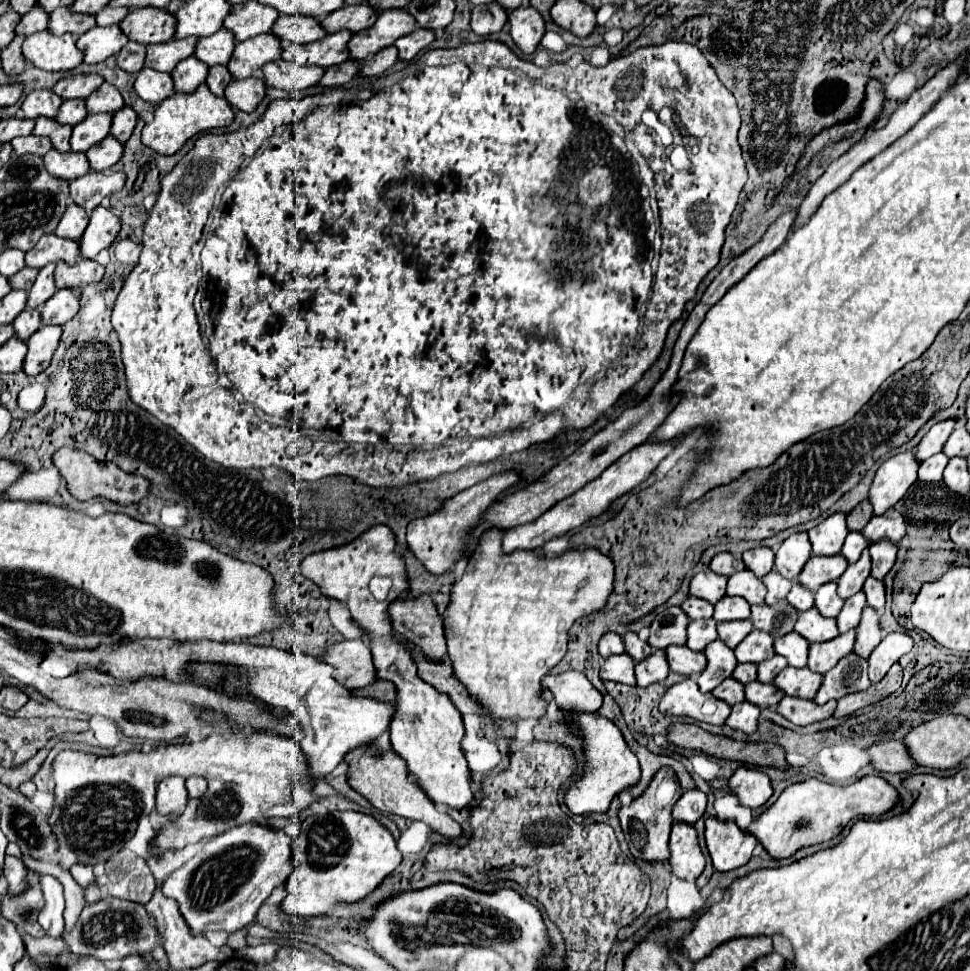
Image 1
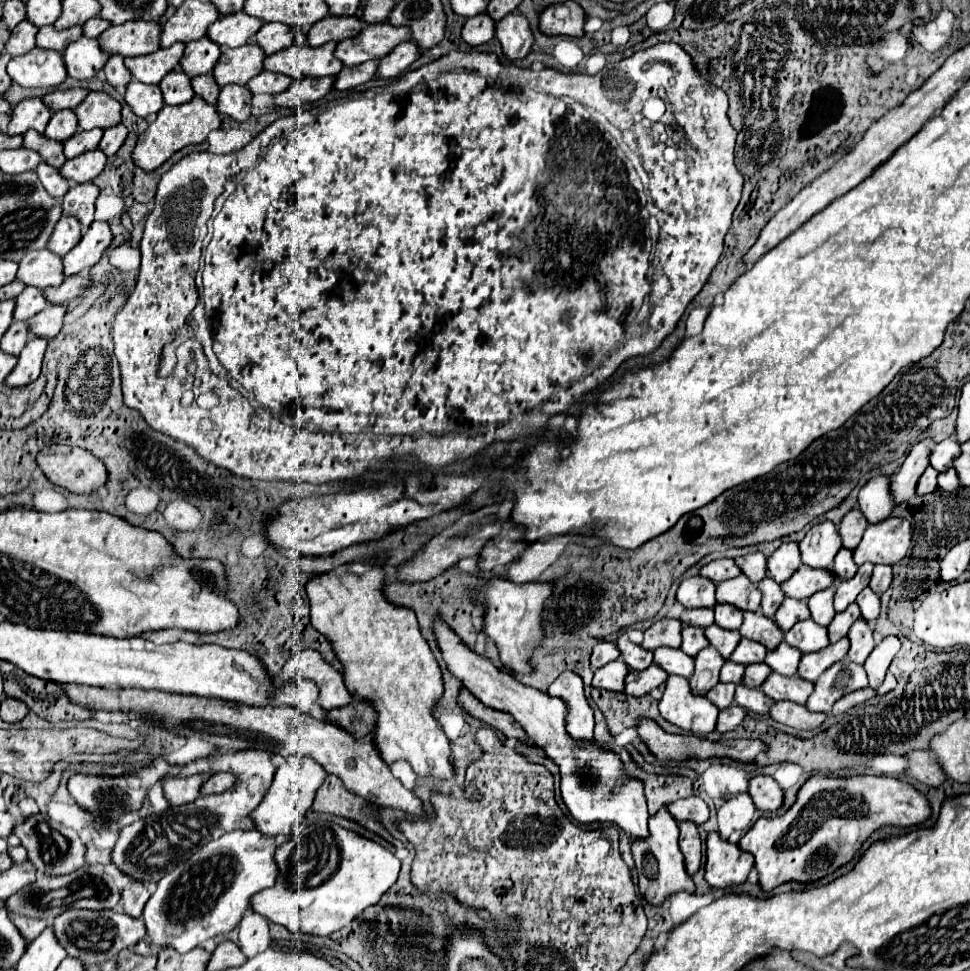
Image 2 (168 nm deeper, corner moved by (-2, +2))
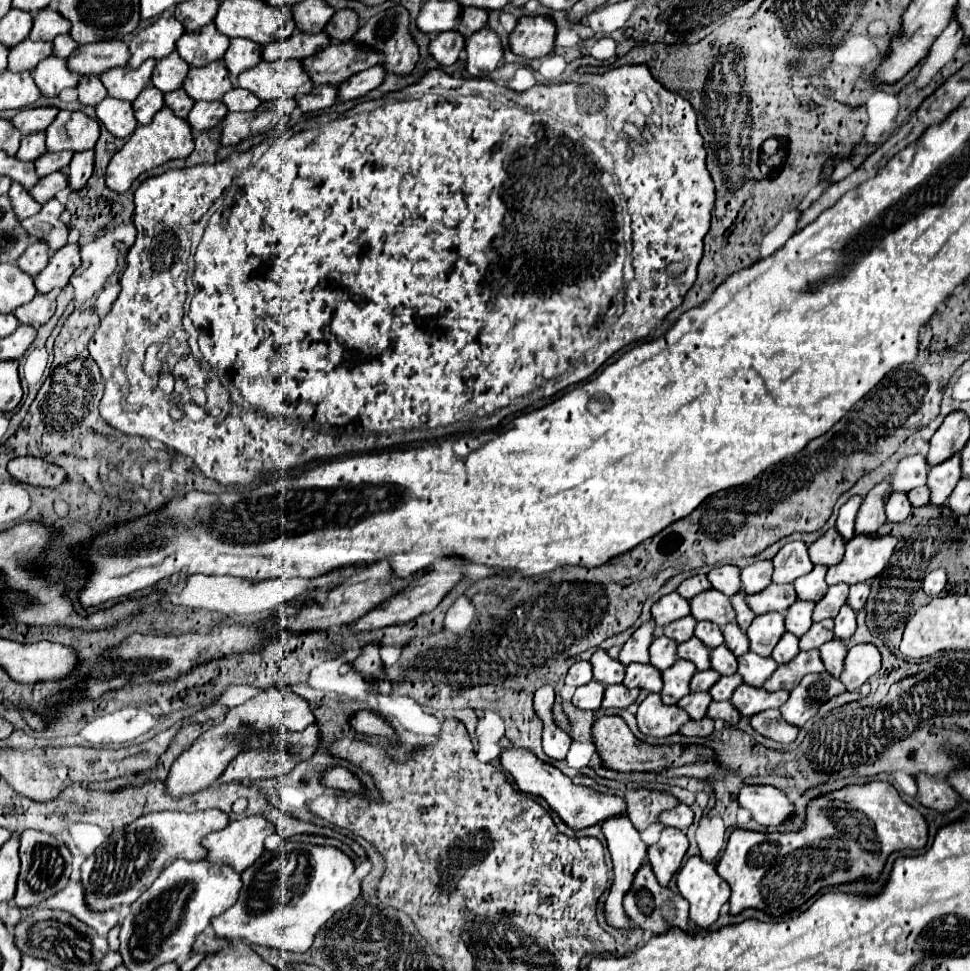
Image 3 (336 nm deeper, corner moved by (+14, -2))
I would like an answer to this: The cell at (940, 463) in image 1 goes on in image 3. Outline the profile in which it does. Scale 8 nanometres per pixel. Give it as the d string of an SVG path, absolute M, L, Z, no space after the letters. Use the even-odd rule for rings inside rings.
M892 493L886 501L886 515L888 521L900 523L904 521L912 511L912 505L908 505L908 493Z

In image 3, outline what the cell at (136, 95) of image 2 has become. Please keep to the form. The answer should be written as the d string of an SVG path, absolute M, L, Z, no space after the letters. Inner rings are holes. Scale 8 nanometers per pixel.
M106 97L102 103L98 103L96 115L98 115L98 121L104 123L110 133L122 139L128 139L138 125L132 113L132 103L116 101L116 97Z

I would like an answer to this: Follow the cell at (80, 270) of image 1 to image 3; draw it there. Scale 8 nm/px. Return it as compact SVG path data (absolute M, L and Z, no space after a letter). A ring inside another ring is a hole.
M36 295L26 305L20 305L14 311L14 315L18 317L20 323L40 327L42 323L46 323L54 315L54 309L56 309L56 299L52 295Z

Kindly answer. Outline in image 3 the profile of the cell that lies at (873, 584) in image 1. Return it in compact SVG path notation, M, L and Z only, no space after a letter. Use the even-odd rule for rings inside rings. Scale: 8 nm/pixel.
M842 605L840 613L836 615L834 635L840 639L850 639L856 631L856 611L850 609L850 605Z

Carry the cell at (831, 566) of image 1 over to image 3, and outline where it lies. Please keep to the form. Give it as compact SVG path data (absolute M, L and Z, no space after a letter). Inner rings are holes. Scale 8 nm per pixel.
M792 583L788 585L768 585L764 591L760 593L754 593L754 595L748 595L746 601L750 605L750 609L756 613L756 615L762 615L762 613L768 613L768 611L780 611L780 613L786 613L786 609L796 601L796 589Z

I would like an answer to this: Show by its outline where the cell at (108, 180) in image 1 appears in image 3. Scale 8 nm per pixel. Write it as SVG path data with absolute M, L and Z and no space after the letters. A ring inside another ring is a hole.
M56 197L42 205L42 211L24 219L26 231L36 237L44 239L50 245L50 251L58 251L68 243L68 225L60 221L60 215L66 211L66 205L60 203Z

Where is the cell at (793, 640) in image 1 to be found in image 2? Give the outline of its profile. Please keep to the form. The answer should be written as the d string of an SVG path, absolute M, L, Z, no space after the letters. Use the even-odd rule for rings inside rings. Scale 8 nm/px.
M782 641L776 649L772 649L772 651L766 653L766 659L764 659L764 661L766 661L766 665L768 665L774 673L792 677L792 675L796 675L796 671L798 671L800 657L802 657L802 653L800 653L798 649L792 649L786 641Z

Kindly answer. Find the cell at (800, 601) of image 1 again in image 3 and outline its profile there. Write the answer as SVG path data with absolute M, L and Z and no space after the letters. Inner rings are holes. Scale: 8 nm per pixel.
M782 613L758 615L746 631L746 635L750 639L750 651L768 657L784 633L786 633L786 629L784 629Z

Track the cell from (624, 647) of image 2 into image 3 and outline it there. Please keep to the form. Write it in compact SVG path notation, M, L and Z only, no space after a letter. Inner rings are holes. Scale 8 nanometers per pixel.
M596 649L590 663L594 667L594 679L596 681L600 681L604 685L614 685L614 683L624 681L626 665L622 665L618 659L612 659L604 649Z

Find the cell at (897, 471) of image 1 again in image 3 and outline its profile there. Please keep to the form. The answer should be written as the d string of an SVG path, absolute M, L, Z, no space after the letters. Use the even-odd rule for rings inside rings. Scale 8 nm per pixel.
M854 495L850 497L838 511L838 519L836 519L836 529L840 531L840 535L848 541L854 537L854 521L856 521L856 513L862 505L862 497Z

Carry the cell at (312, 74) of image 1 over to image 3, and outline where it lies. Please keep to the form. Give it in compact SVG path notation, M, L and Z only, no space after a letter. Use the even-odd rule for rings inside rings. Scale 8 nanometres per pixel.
M234 87L232 91L228 91L222 101L226 103L228 111L254 111L260 107L260 99L252 97L252 93L248 93L246 89Z

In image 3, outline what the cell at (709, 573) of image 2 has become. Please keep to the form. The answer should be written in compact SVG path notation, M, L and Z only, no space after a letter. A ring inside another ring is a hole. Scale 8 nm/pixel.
M694 575L694 577L688 577L686 581L682 581L676 591L678 591L684 599L692 599L694 595L698 595L698 593L710 589L710 587L712 587L712 585L710 585L710 581L708 581L706 575Z

